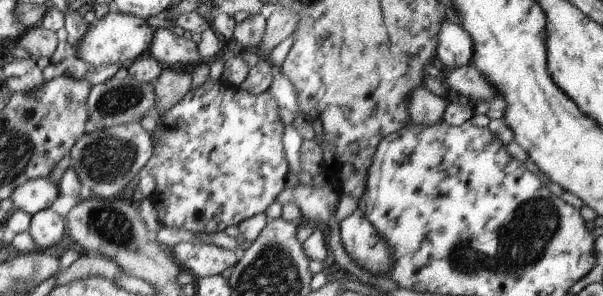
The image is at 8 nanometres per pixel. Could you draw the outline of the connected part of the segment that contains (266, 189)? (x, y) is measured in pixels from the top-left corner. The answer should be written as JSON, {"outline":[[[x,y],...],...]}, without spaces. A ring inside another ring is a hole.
{"outline":[[[207,79],[195,91],[189,89],[181,99],[181,124],[179,103],[158,116],[157,122],[167,126],[157,124],[151,132],[153,148],[143,173],[148,173],[155,180],[155,188],[148,198],[163,227],[183,228],[195,234],[215,233],[225,230],[227,226],[238,226],[242,220],[263,213],[269,204],[275,202],[284,189],[288,172],[281,146],[284,124],[277,114],[277,108],[277,102],[266,90],[249,94],[220,81]]]}

